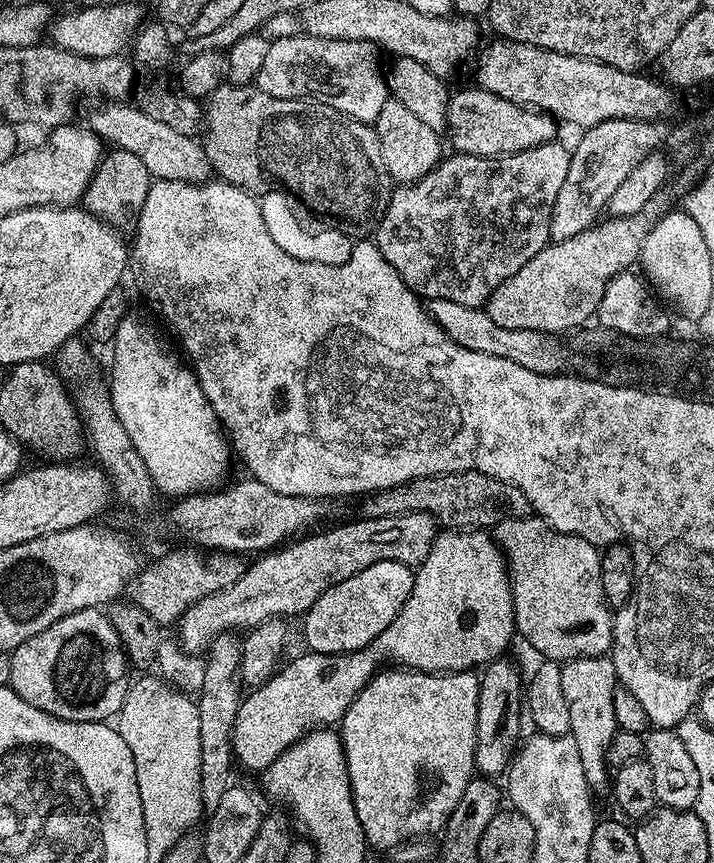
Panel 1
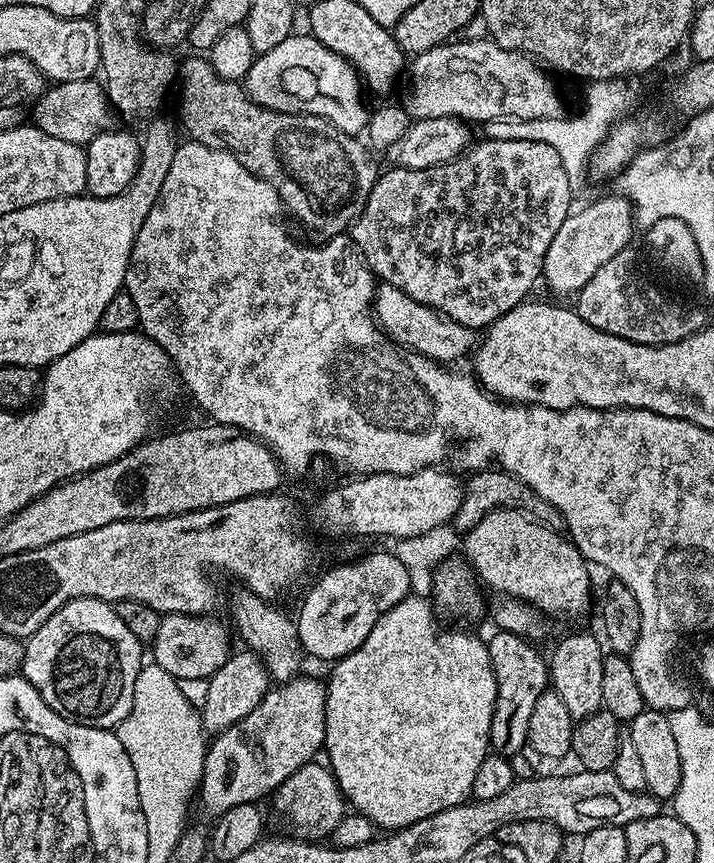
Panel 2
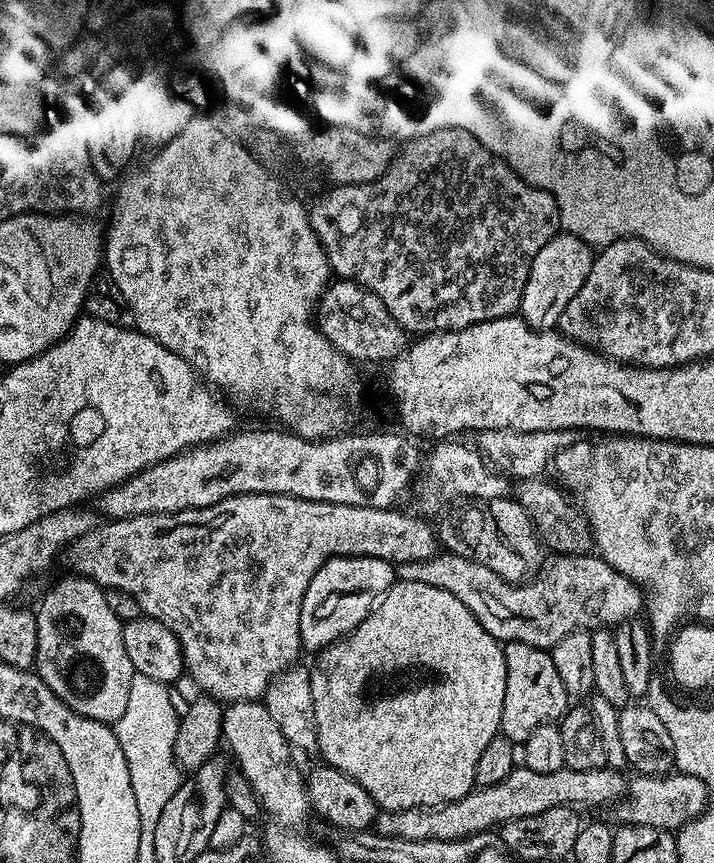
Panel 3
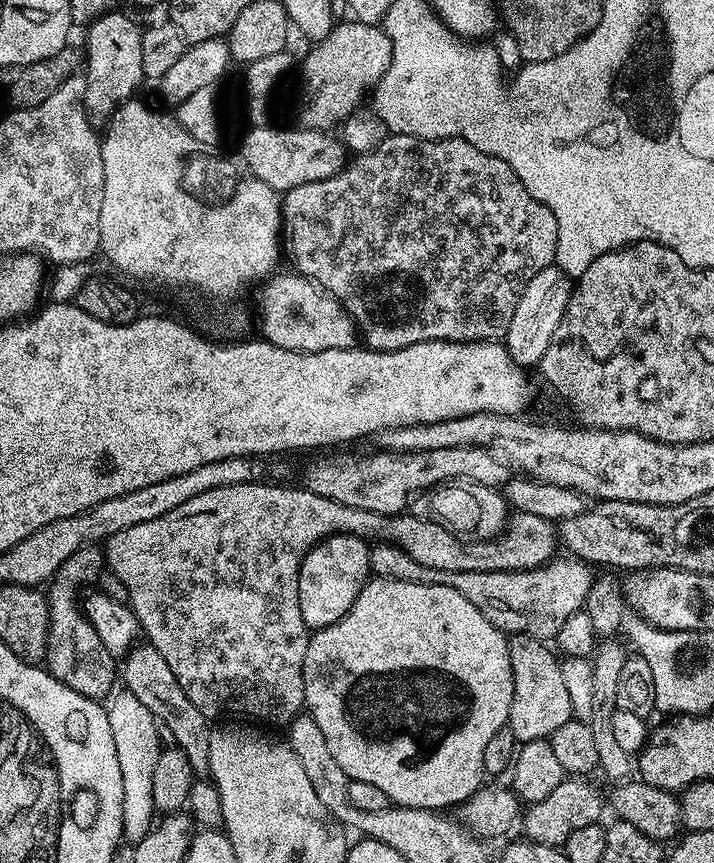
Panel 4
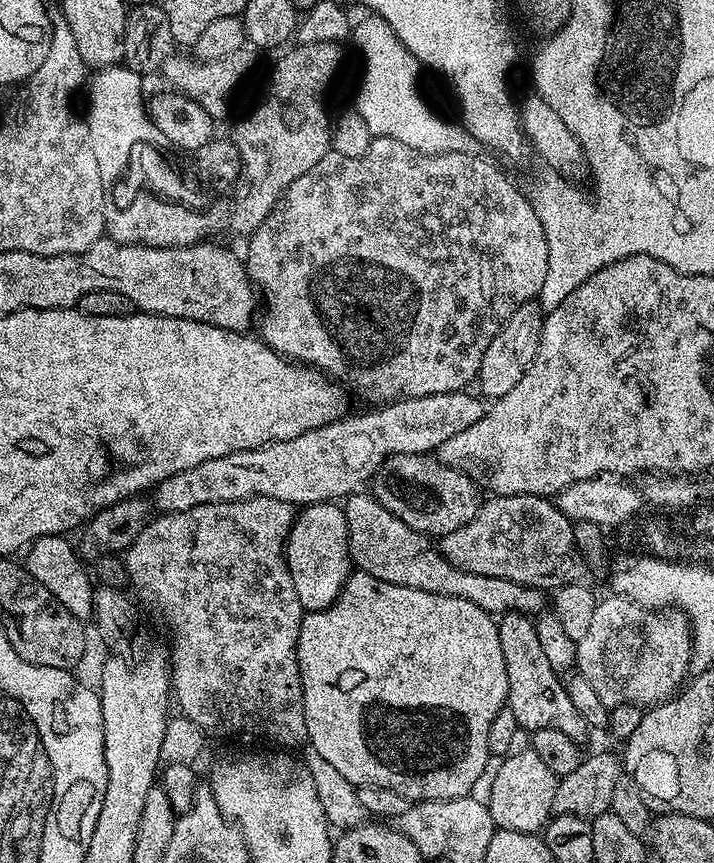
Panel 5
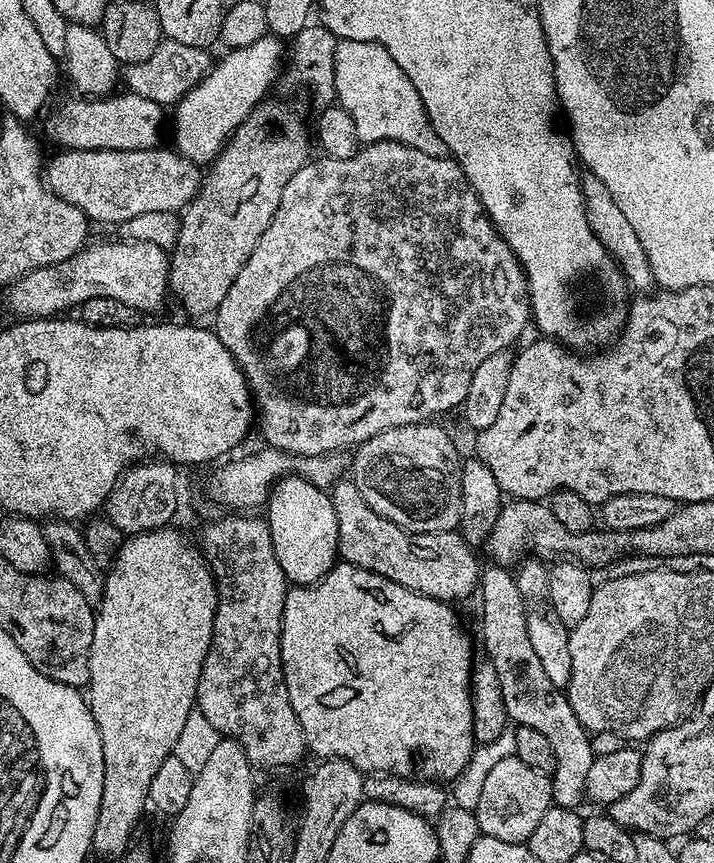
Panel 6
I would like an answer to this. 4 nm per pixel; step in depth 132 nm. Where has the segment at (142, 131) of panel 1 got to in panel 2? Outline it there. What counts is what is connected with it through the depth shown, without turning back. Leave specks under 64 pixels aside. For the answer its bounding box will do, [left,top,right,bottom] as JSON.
[30,79,113,146]

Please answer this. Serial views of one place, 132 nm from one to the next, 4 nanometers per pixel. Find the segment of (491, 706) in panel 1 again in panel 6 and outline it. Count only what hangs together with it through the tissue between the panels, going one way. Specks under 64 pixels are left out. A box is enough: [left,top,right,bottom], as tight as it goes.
[480,566,594,809]

